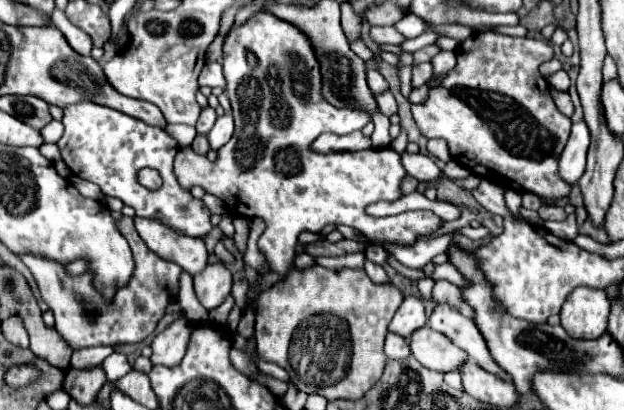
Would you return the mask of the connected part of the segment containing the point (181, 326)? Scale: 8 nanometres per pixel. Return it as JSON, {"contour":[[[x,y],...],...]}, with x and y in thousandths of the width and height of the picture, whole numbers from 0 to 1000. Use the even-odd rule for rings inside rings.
{"contour":[[[298,773],[279,783],[272,798],[266,798],[260,812],[253,812],[244,832],[244,871],[240,880],[247,890],[285,890],[292,871],[298,866],[304,817],[311,807],[314,788],[301,783]]]}

